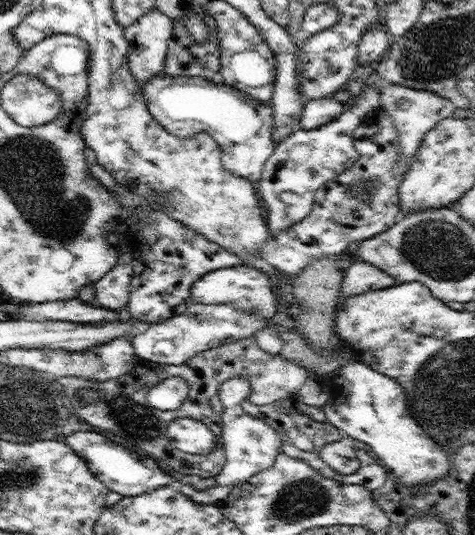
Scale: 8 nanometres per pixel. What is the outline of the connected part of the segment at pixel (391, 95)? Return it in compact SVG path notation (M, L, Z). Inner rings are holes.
M390 81L384 84L380 96L380 108L393 119L398 131L399 147L401 148L401 158L399 159L408 164L419 149L426 133L430 132L440 120L452 117L457 109L452 101L446 97L438 96L435 92L408 88L403 84L394 84Z

